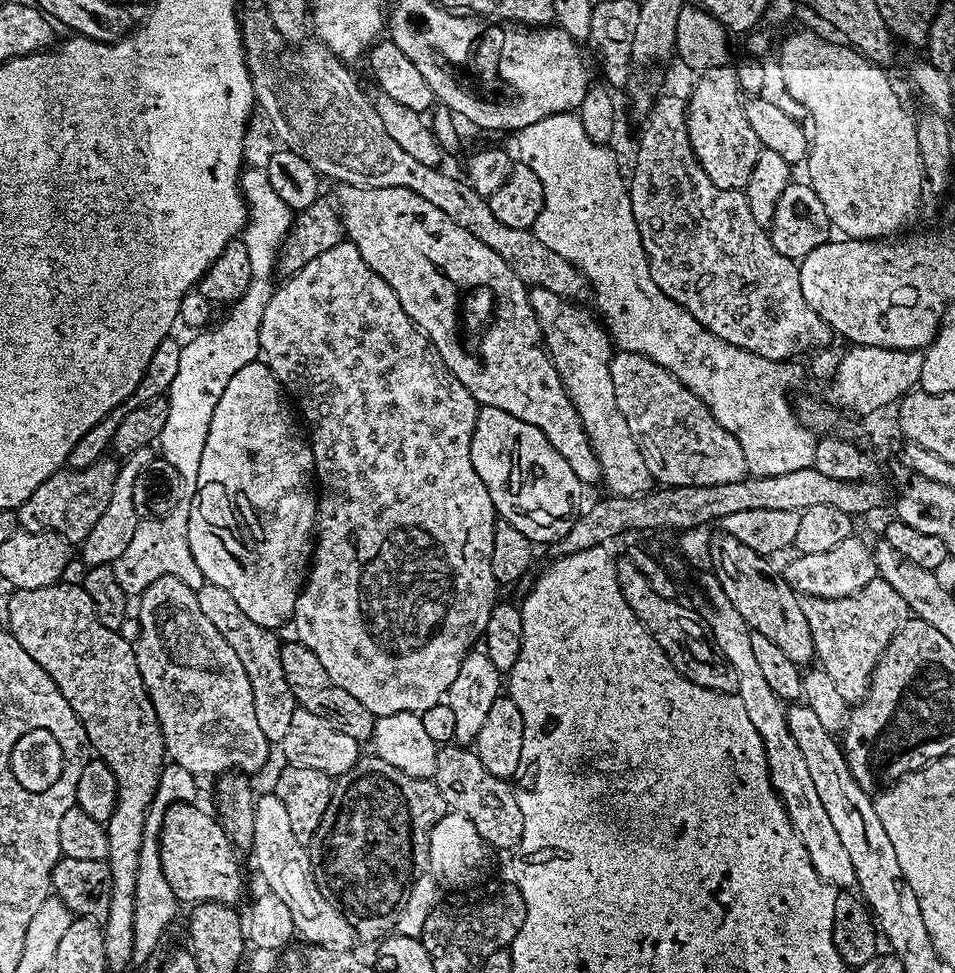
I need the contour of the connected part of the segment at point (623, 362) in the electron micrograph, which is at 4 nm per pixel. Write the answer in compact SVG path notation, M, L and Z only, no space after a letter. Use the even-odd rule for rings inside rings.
M617 351L610 364L614 398L630 434L646 458L653 481L664 486L718 486L745 479L748 467L738 438L720 425L714 414L677 376L671 376L640 352Z

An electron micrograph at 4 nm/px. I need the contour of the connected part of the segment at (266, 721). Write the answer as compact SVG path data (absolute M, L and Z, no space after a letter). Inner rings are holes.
M206 582L196 590L196 597L202 614L206 614L206 618L218 626L218 634L222 634L222 638L234 646L234 654L238 654L238 658L242 658L242 666L246 666L246 674L254 690L254 712L258 714L258 726L262 726L262 734L266 734L270 742L283 742L290 730L290 718L294 718L294 710L298 705L282 670L281 637L276 637L277 633L273 629L250 622L250 618L242 614L238 602L234 602L234 597L222 590L222 586Z

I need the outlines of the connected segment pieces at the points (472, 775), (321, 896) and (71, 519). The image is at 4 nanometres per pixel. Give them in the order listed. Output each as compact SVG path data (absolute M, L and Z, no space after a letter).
M444 746L436 754L434 777L442 798L451 811L462 814L474 822L478 834L488 843L489 849L515 849L522 838L522 810L518 810L516 789L511 783L486 770L475 751L468 746Z
M274 794L257 795L254 800L254 830L250 855L256 859L256 868L265 880L267 891L272 892L282 902L286 902L294 918L297 933L303 934L308 924L317 941L328 942L331 936L340 936L346 932L342 913L326 895L321 883L312 869L312 857L305 841L294 838L294 829L290 827L290 817L286 815L286 806Z
M101 458L85 468L63 467L55 472L26 502L21 504L20 527L25 532L55 532L69 542L83 542L94 530L98 518L110 506L114 494L114 482L120 473L120 464L115 459Z

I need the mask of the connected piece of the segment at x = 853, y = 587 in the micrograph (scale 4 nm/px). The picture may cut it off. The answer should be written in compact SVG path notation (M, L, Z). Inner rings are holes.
M859 535L848 536L838 546L831 547L820 554L797 555L782 568L786 582L793 592L806 596L821 596L822 598L846 598L871 580L877 579L877 570L873 549L864 540L859 540Z

